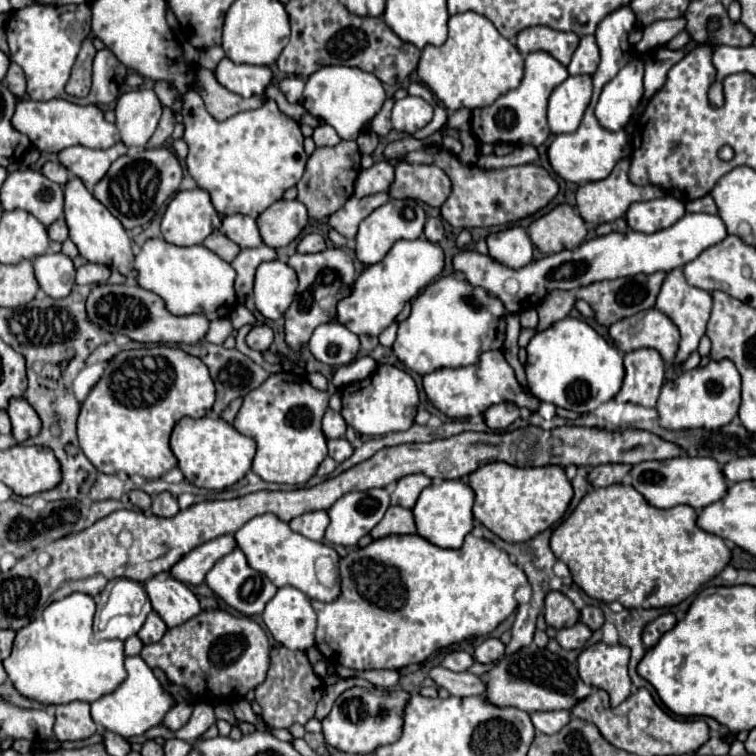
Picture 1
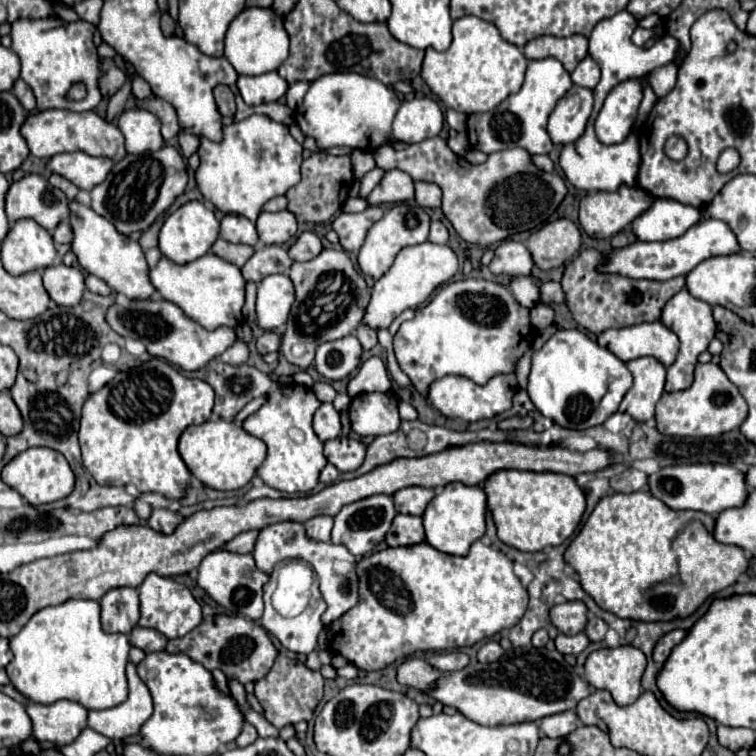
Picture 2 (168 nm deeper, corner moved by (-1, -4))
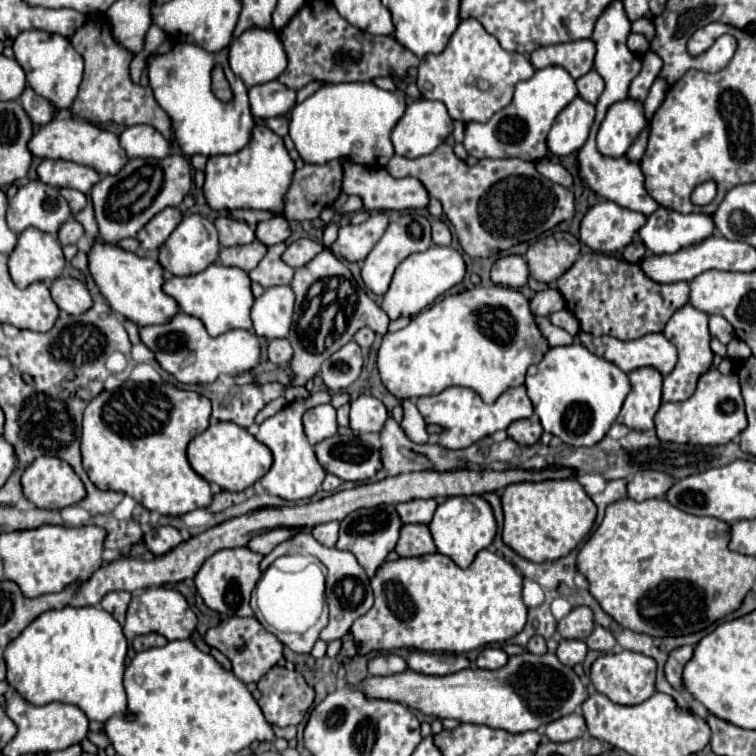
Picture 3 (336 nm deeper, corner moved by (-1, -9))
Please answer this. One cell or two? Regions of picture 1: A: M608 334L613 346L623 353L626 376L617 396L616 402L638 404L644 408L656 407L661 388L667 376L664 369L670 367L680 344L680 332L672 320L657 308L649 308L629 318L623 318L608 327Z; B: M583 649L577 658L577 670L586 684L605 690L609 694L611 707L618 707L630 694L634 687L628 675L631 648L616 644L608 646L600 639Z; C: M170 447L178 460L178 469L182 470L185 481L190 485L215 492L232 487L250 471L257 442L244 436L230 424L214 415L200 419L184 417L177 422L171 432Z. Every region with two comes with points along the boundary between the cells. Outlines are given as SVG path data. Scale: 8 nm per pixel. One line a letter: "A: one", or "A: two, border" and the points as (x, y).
A: two, border (623, 355), (627, 351), (639, 347), (652, 347), (662, 358), (666, 367)
B: one
C: one

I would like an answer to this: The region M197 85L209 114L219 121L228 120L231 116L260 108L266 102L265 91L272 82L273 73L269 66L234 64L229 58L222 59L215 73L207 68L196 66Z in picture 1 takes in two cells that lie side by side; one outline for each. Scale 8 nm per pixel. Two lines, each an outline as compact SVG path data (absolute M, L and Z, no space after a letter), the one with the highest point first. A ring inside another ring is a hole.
M229 58L222 59L215 68L215 78L225 86L244 98L263 96L273 73L269 66L253 66L250 64L234 64Z
M196 66L196 69L196 88L200 90L209 114L216 120L228 120L228 118L239 114L239 112L260 108L267 100L265 95L247 99L239 96L239 94L234 94L228 88L222 86L216 80L215 73L209 69L200 66Z

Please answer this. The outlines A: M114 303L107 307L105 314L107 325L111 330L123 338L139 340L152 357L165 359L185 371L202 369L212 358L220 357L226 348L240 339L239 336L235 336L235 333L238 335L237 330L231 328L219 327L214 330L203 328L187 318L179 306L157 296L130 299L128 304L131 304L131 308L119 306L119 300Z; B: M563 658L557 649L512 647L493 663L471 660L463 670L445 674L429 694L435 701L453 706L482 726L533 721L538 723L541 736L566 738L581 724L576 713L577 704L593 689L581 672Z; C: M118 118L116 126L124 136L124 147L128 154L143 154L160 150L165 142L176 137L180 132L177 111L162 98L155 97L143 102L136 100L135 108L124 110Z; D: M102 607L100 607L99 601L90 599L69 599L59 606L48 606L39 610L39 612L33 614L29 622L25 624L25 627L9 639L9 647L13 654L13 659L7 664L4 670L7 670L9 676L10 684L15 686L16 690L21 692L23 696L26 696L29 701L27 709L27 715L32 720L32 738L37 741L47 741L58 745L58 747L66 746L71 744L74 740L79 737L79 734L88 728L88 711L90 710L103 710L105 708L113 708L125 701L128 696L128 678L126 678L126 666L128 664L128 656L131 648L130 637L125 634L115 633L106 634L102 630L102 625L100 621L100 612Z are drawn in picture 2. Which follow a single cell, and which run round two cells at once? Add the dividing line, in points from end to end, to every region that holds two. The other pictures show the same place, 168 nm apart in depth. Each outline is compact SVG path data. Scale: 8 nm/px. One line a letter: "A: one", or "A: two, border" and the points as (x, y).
A: one
B: two, border (575, 709), (567, 709), (551, 715), (545, 715), (537, 722)
C: two, border (136, 106), (148, 109), (159, 120), (159, 130), (164, 142)
D: two, border (31, 702), (47, 704), (59, 699), (70, 699), (77, 701), (87, 711)

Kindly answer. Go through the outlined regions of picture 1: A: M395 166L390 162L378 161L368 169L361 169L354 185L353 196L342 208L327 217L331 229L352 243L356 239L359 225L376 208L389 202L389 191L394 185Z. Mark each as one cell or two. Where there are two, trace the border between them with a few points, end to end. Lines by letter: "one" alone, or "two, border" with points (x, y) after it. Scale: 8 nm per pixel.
A: two, border (388, 193), (380, 191), (364, 197), (355, 197), (353, 194)

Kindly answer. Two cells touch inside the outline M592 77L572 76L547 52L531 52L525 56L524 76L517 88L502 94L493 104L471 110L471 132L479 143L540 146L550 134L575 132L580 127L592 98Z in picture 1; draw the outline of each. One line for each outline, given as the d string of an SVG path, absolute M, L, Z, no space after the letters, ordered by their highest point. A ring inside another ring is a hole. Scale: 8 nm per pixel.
M531 52L525 56L524 76L517 88L502 94L493 104L471 110L471 132L479 143L497 144L507 142L513 145L540 146L551 134L547 122L547 103L551 92L571 76L567 67L562 66L547 52Z
M568 76L551 92L547 103L547 122L551 134L575 132L580 127L592 98L592 77Z

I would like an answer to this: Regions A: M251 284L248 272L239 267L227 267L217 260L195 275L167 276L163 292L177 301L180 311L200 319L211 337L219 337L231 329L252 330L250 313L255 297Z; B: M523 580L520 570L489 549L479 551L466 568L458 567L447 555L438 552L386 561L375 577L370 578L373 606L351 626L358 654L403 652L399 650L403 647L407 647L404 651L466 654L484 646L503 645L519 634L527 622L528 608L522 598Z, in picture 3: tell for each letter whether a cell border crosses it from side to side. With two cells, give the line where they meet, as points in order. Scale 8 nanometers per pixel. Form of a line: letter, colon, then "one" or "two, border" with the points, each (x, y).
A: one
B: one

